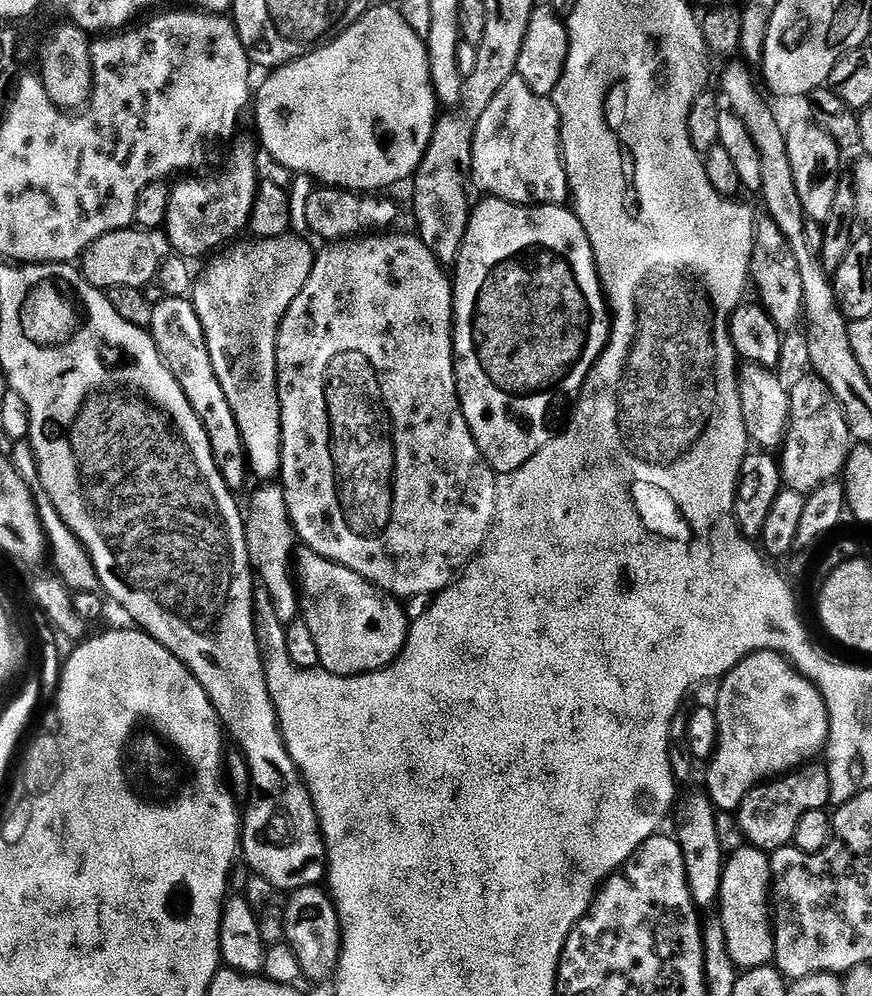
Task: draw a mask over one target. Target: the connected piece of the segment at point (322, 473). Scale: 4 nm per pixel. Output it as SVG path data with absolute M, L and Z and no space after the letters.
M378 234L378 235L376 235L376 236L378 236L378 237L376 237L376 238L372 238L372 239L370 239L370 240L360 240L360 239L361 239L361 238L349 238L349 239L347 239L347 240L345 240L345 241L343 241L343 242L332 242L332 243L329 243L329 245L330 245L330 246L329 246L329 248L324 248L324 249L322 249L322 250L321 250L321 249L319 249L319 252L318 252L318 255L317 255L317 257L316 257L316 261L315 261L315 262L314 262L314 266L313 266L313 267L312 267L312 269L311 269L311 270L310 270L310 278L309 278L309 279L308 279L308 281L307 281L307 282L306 282L306 286L302 286L302 290L301 290L301 291L300 291L300 293L299 293L299 294L298 294L298 298L294 298L294 302L293 302L293 303L292 303L292 305L291 305L291 306L290 306L290 310L289 310L289 311L288 311L288 312L287 312L287 313L286 313L286 314L285 314L285 316L284 316L284 318L283 318L283 322L281 322L281 324L280 324L280 328L279 328L279 334L278 334L278 336L277 336L277 340L276 340L276 387L277 387L277 388L278 388L278 390L279 390L279 402L280 402L280 421L281 421L281 422L282 422L282 430L283 430L283 444L282 444L282 446L281 446L281 447L280 447L280 475L279 475L279 477L280 477L280 485L281 485L281 487L282 487L282 488L283 488L283 490L284 490L284 494L285 494L285 500L286 500L286 504L287 504L287 508L288 508L288 512L289 512L289 518L290 518L290 520L291 520L291 522L292 522L292 526L293 526L293 528L294 528L294 533L295 533L295 535L296 535L296 536L297 536L297 539L298 539L298 540L299 540L299 541L300 541L300 542L301 542L301 543L302 543L302 544L303 544L303 545L304 545L304 546L305 546L305 547L307 547L307 548L310 548L310 549L312 549L312 550L314 550L314 552L315 552L315 553L316 553L316 554L318 554L318 555L319 555L319 556L320 556L320 557L324 557L324 558L326 558L326 559L327 559L327 560L328 560L328 561L332 561L332 562L334 562L334 563L335 563L335 564L336 564L336 565L342 565L342 566L346 566L346 567L347 567L347 568L349 568L349 569L350 569L350 570L354 570L354 571L355 571L355 572L356 572L356 573L357 573L357 574L359 574L359 576L361 576L361 577L362 577L362 578L366 578L366 579L367 579L367 580L368 580L368 581L370 581L370 582L371 582L371 584L374 584L374 585L376 585L376 587L377 587L377 588L379 588L379 589L380 589L380 591L381 591L381 592L383 592L383 593L385 593L385 594L387 594L387 595L388 595L388 596L389 596L389 597L392 597L392 598L405 598L405 597L404 597L404 596L428 596L428 595L429 595L429 596L428 596L428 597L431 597L431 596L432 596L432 595L433 595L433 594L439 594L439 593L441 593L441 592L442 592L442 591L443 591L443 590L444 590L444 589L445 589L445 588L446 588L446 587L447 587L447 586L448 586L448 585L449 585L449 584L451 584L451 583L452 583L452 582L453 582L453 581L454 581L454 580L456 580L456 578L457 578L457 576L458 576L458 573L459 573L459 572L460 572L460 571L461 571L461 570L463 570L463 569L465 569L465 568L466 568L466 567L467 567L467 565L468 565L468 564L469 564L469 563L471 563L471 562L472 562L472 559L473 559L473 557L474 557L474 556L476 556L476 555L477 555L477 553L478 553L478 552L479 552L479 551L480 551L480 549L481 549L481 548L482 548L482 547L483 547L483 545L484 545L484 543L485 543L485 542L486 542L486 540L487 540L487 536L488 536L488 532L489 532L489 531L490 531L490 530L491 530L491 526L492 526L492 523L493 523L493 522L494 522L494 520L495 520L495 490L496 490L496 480L497 480L497 473L495 473L495 472L493 472L493 470L492 470L492 467L491 467L491 466L489 466L489 465L488 465L488 464L487 464L487 463L486 463L486 462L485 462L485 461L484 461L484 455L483 455L483 454L481 454L481 453L480 453L480 451L479 451L479 450L478 450L478 446L477 446L477 445L476 445L476 443L475 443L475 442L474 442L474 434L473 434L473 433L472 433L472 431L471 431L471 430L470 430L470 426L469 426L469 425L468 425L468 423L467 423L467 422L466 422L466 418L465 418L465 417L464 417L464 411L463 411L463 410L462 410L462 406L461 406L461 405L460 405L460 395L459 395L459 394L458 394L458 390L457 390L457 389L456 389L456 345L455 345L455 343L454 343L454 284L453 284L453 281L452 281L452 280L451 280L451 279L450 279L450 276L449 276L449 273L448 273L448 276L447 276L447 274L446 274L446 273L444 273L444 272L447 272L447 271L445 271L445 269L444 269L444 268L443 268L443 267L440 267L440 266L438 266L438 261L437 261L437 259L436 259L436 257L435 257L435 256L433 256L433 254L432 254L432 252L431 252L431 251L430 251L430 249L428 249L428 248L427 248L427 247L426 247L426 245L425 245L425 244L424 244L424 243L423 243L423 242L422 242L422 241L421 241L421 240L420 240L420 238L419 238L419 235L416 235L416 234L412 234L412 236L384 236L384 235L388 235L388 234L382 234L382 235L380 235L380 234Z

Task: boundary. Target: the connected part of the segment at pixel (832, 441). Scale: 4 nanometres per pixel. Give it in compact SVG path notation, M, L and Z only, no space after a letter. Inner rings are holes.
M815 374L801 375L790 388L788 432L778 452L783 487L790 492L809 494L835 481L847 466L853 445L846 414L842 414L842 406L830 386Z

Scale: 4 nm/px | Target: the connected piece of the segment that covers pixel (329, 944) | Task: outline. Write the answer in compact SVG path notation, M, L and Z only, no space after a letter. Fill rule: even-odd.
M300 886L291 893L288 909L282 913L286 944L301 964L305 977L324 980L337 971L342 945L340 943L340 915L329 893L320 886Z

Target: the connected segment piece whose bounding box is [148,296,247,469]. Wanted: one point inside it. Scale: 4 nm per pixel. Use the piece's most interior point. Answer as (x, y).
(176, 329)

